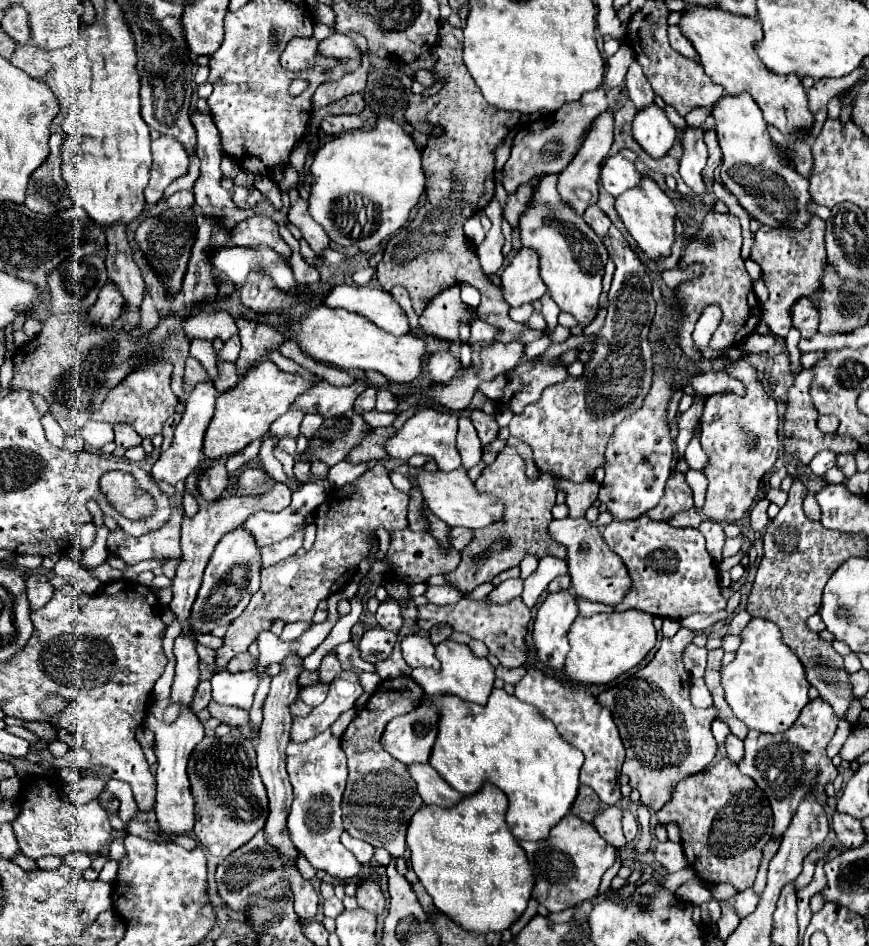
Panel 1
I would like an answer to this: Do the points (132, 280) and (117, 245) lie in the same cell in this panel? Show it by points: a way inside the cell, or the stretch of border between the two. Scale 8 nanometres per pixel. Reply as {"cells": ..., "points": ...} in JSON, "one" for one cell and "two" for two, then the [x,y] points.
{"cells":"one","points":[[128,261]]}

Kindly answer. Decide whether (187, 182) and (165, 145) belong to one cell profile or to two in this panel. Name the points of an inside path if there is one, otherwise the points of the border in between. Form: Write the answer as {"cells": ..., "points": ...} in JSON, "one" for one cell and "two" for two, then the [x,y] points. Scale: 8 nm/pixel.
{"cells":"two","points":[[163,199],[163,193],[165,189],[176,179],[183,177],[188,173],[189,157]]}

